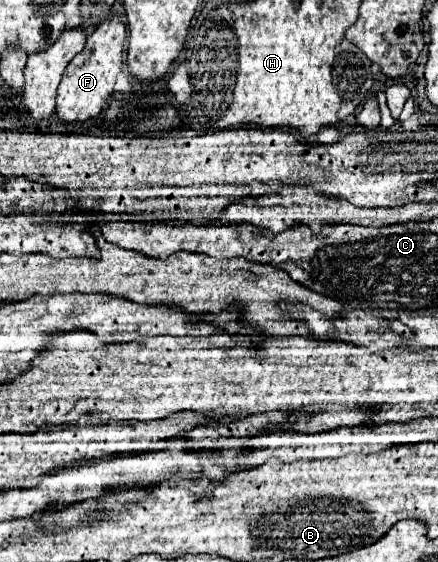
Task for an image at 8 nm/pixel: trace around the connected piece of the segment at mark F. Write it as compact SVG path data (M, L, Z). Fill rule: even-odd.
M118 17L96 27L96 31L88 37L86 47L78 53L72 63L66 67L62 83L58 87L56 97L56 115L62 123L84 123L96 119L102 109L106 109L108 101L114 95L114 83L118 73L122 71L122 51L126 41L126 27Z

